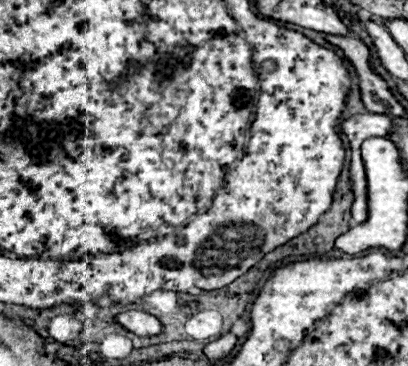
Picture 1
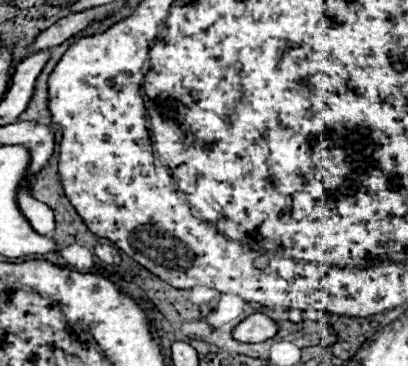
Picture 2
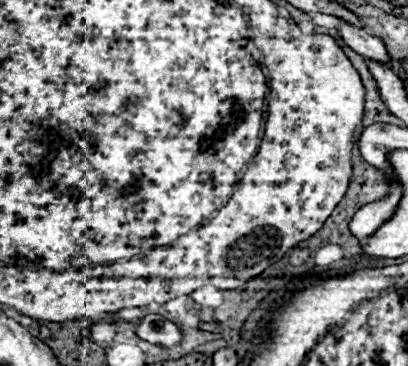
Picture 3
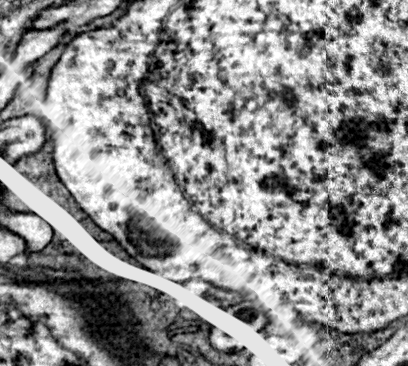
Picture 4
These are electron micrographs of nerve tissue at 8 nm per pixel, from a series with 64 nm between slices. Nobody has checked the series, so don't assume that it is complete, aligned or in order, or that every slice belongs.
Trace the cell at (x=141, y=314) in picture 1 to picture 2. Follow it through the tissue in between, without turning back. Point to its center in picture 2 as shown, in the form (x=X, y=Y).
(x=255, y=329)

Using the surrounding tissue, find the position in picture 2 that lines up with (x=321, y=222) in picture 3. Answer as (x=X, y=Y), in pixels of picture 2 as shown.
(x=86, y=222)

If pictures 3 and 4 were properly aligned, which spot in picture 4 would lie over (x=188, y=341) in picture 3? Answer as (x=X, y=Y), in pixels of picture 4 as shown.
(x=210, y=342)

